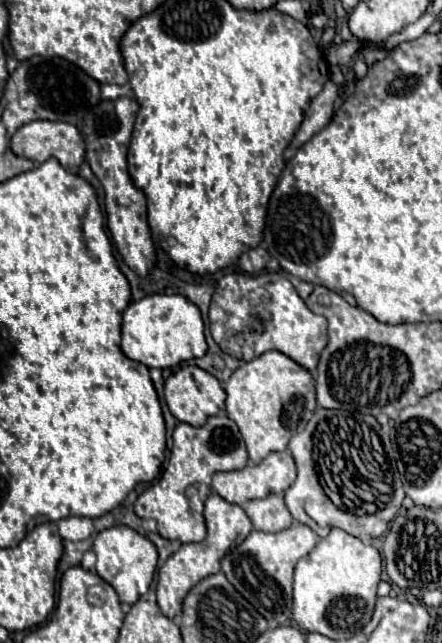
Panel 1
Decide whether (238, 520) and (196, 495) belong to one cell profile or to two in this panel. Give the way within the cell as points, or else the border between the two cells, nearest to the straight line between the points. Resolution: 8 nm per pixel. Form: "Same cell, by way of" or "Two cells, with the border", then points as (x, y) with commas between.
Two cells, with the border (180, 544), (202, 542), (206, 538), (207, 527), (203, 514), (204, 503), (206, 502), (206, 499), (214, 491)

